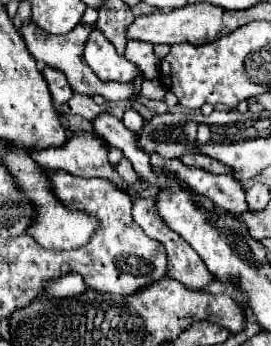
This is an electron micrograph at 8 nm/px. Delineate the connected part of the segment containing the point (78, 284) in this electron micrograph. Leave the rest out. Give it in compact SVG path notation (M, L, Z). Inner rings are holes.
M70 273L70 275L64 275L56 281L48 281L44 295L46 297L78 297L84 291L86 291L84 279L80 275Z

